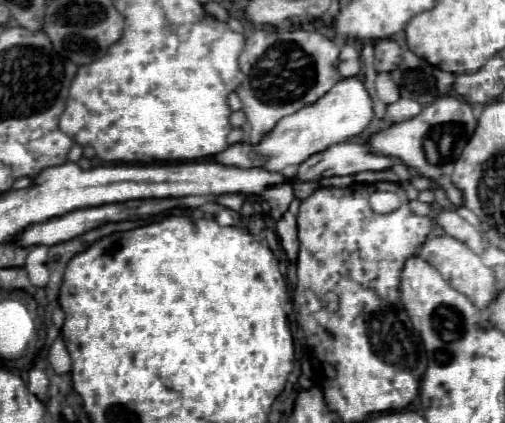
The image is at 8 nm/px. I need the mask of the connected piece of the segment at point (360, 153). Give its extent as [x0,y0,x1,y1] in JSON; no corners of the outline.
[294,143,392,181]

